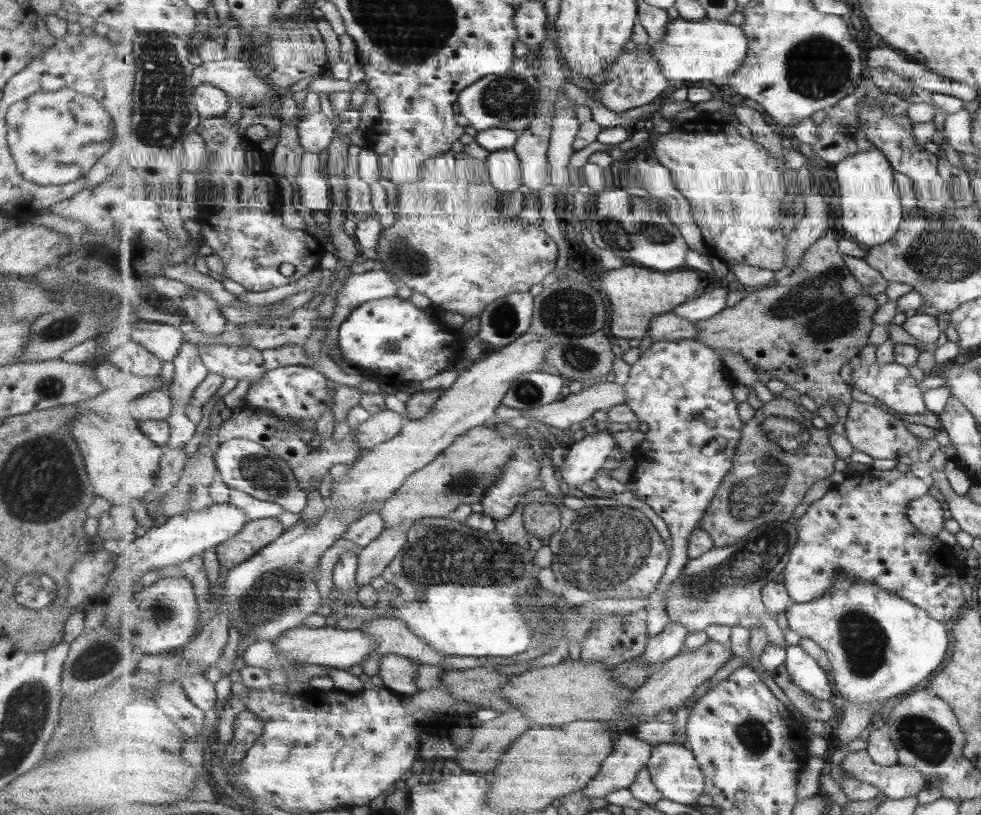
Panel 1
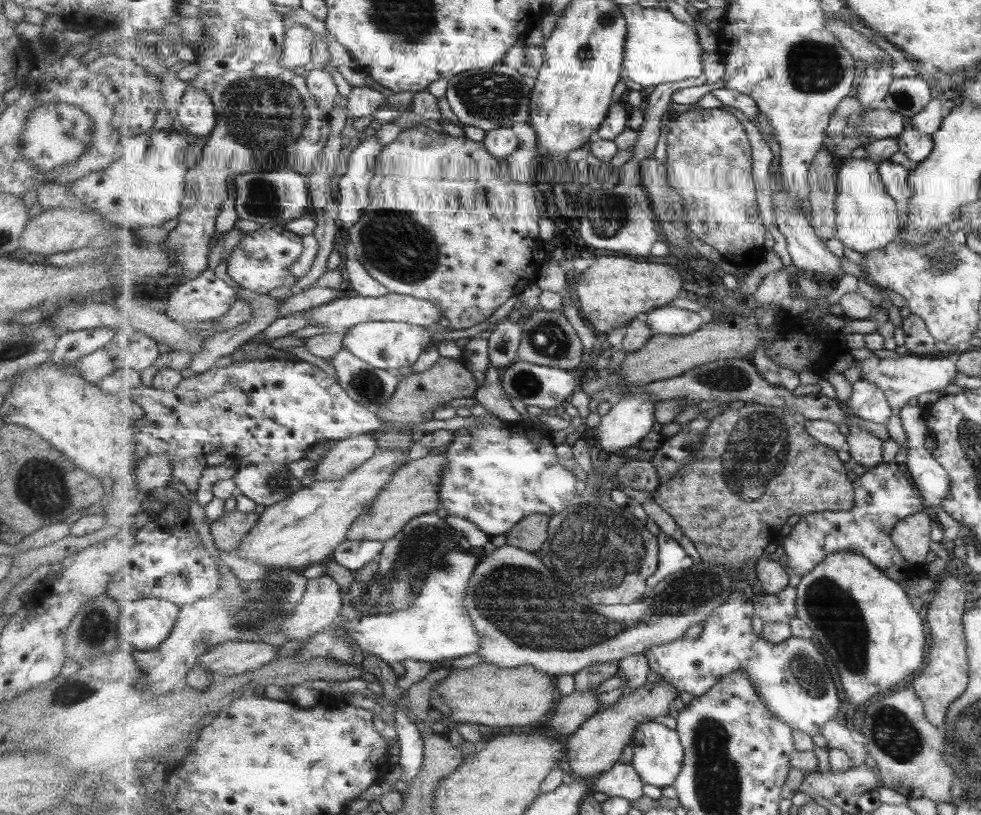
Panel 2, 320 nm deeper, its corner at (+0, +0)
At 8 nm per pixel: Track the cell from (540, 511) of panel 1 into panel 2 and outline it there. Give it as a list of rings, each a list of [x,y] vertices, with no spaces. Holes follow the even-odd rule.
[[[546,514],[524,518],[505,535],[506,544],[538,554],[547,542],[551,519]]]

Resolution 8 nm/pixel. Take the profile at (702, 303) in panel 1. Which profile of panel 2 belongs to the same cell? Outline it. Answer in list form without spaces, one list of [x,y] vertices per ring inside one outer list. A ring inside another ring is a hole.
[[[659,307],[647,315],[648,325],[653,334],[687,335],[693,334],[707,323],[704,312],[693,312],[691,310],[676,307]]]

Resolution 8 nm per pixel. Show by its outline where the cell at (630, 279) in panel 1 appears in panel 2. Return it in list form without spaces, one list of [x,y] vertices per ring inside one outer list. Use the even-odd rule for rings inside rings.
[[[603,256],[603,258],[599,258],[589,270],[582,272],[576,284],[583,318],[595,328],[595,332],[601,332],[604,335],[613,328],[627,326],[641,313],[648,313],[656,308],[667,306],[666,304],[679,296],[681,290],[683,290],[683,278],[681,278],[681,272],[675,270],[673,266],[652,263],[651,260],[645,262],[645,259],[635,262],[635,260],[629,260],[629,258],[623,258],[623,256]]]

